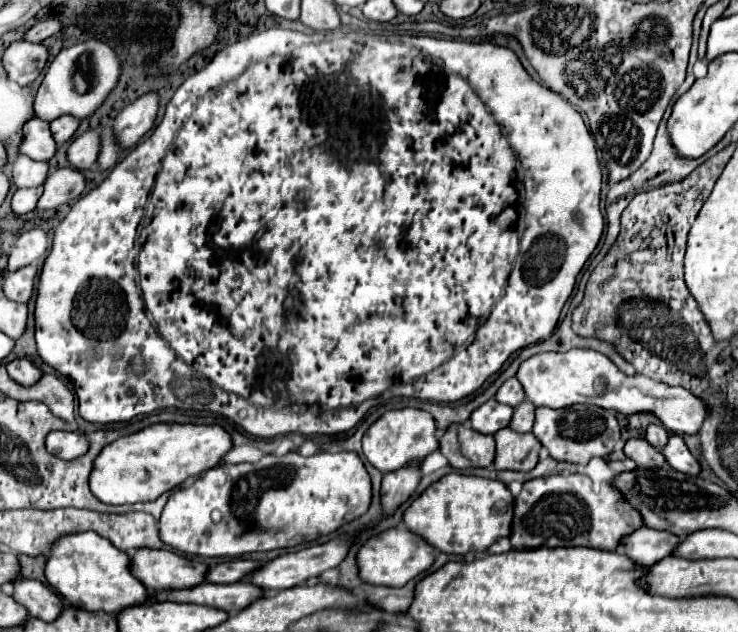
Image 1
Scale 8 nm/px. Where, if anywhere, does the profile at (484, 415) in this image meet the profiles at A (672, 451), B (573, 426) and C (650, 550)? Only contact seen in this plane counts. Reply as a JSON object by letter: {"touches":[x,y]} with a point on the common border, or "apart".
{"A":"apart","B":"apart","C":"apart"}

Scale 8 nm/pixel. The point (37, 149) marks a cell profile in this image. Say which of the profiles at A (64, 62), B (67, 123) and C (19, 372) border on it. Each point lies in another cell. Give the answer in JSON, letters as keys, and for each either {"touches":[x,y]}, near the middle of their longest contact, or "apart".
{"A":{"touches":[42,119]},"B":{"touches":[52,135]},"C":"apart"}

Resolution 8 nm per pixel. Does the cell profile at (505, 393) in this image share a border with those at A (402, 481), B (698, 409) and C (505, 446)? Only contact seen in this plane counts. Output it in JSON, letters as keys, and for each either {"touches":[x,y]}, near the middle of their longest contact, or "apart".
{"A":"apart","B":{"touches":[522,386]},"C":"apart"}

